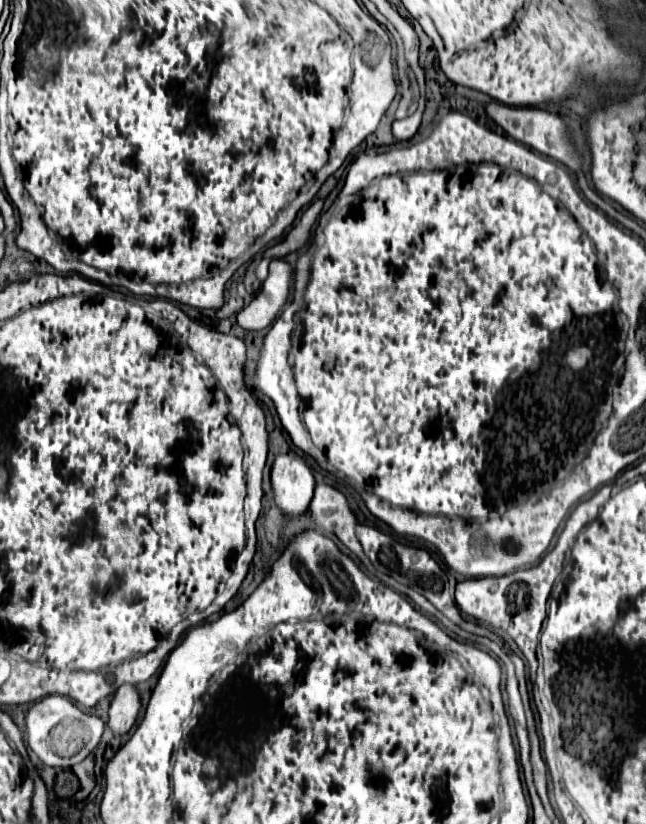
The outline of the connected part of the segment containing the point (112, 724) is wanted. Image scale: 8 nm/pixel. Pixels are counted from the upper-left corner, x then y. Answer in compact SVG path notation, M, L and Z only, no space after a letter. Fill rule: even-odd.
M132 684L120 686L114 692L108 708L108 722L106 722L108 730L116 736L128 734L138 718L138 712L140 712L140 696L136 688Z

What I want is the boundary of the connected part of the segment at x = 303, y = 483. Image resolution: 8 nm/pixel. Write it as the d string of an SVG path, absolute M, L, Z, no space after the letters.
M298 455L276 456L270 470L274 502L288 518L298 518L308 510L314 492L314 476L305 460Z

